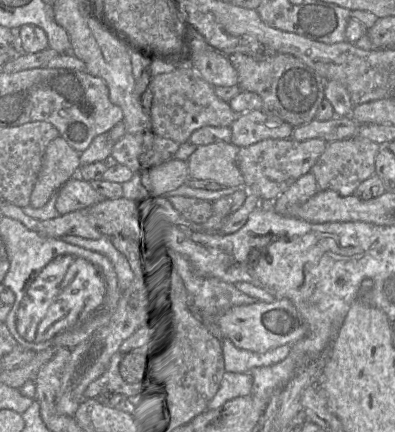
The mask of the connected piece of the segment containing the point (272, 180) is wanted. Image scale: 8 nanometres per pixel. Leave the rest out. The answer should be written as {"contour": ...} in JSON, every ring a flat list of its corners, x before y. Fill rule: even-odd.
{"contour":[[292,138,267,139,253,145,239,148,237,166,244,179,244,189,255,195,260,203,273,202,297,179,310,172,322,155,327,142,322,139,296,141]]}

